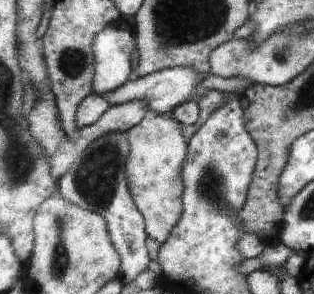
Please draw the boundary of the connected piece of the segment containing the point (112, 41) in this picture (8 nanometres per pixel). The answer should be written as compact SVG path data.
M122 17L96 37L92 49L95 54L92 93L106 95L127 84L132 74L131 51L134 48L139 52L136 29Z

